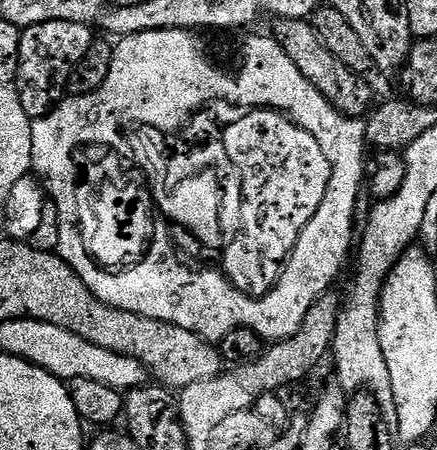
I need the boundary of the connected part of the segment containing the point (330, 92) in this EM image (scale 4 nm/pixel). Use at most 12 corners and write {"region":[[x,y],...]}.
{"region":[[276,19],[273,39],[345,116],[372,111],[371,88],[341,66],[310,19]]}

